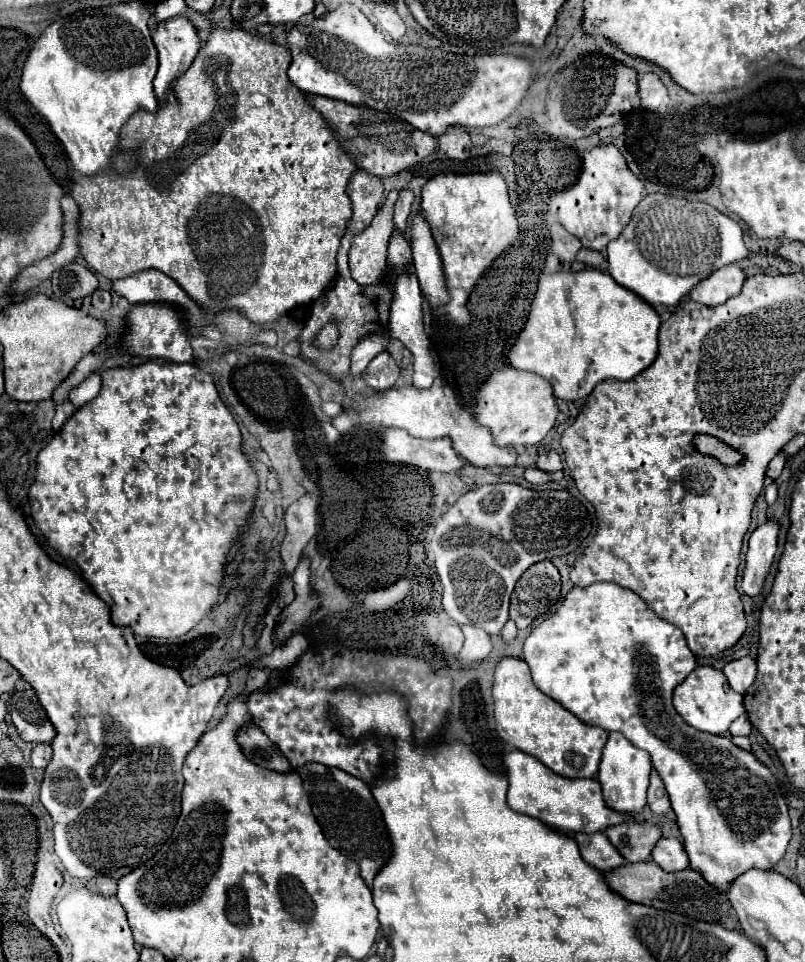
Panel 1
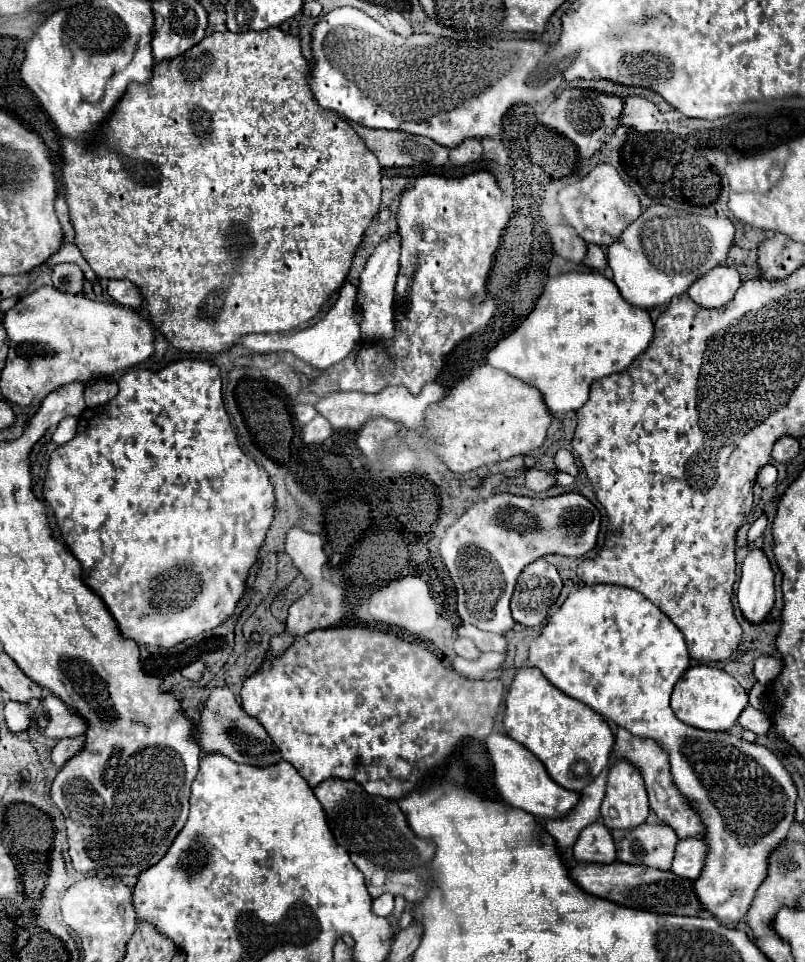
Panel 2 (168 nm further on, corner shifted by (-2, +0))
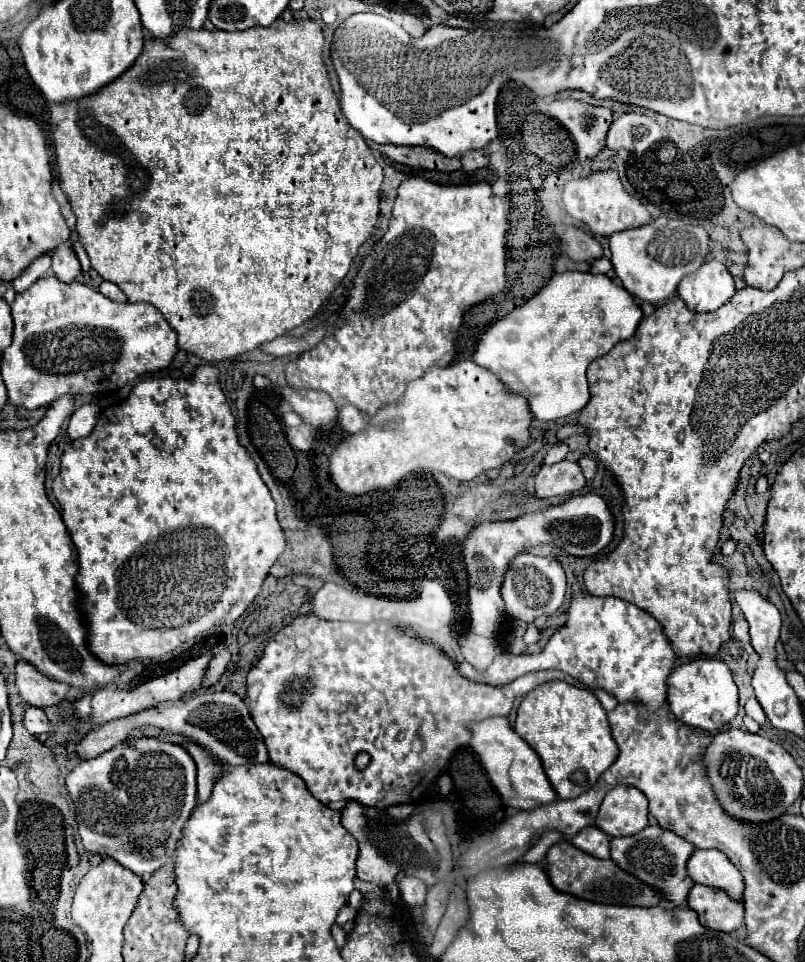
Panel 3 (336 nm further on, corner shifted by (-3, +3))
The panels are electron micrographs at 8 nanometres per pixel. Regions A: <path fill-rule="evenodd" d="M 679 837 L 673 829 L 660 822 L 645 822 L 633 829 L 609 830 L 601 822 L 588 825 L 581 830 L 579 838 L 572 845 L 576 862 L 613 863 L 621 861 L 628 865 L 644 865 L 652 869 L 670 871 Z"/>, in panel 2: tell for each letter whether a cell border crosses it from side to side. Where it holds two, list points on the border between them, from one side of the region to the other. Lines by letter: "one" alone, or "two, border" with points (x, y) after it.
A: two, border (610, 830), (609, 832), (615, 845), (616, 860)

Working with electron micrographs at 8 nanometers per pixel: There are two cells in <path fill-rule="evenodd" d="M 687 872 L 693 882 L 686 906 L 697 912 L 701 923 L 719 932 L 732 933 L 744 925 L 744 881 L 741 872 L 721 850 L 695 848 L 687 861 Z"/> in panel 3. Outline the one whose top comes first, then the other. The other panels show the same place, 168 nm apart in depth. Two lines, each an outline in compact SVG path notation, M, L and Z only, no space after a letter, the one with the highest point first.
M695 848L687 861L687 872L693 882L723 889L734 899L743 899L741 872L721 850Z
M695 883L685 904L697 912L704 926L712 930L732 933L744 925L743 901L732 898L723 889Z

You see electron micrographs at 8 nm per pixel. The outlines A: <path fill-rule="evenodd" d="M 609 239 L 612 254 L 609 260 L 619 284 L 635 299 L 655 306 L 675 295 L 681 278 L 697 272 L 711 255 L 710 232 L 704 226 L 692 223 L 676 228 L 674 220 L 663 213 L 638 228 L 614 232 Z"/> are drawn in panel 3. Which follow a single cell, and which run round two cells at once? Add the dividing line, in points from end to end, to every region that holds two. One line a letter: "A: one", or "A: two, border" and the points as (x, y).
A: one

